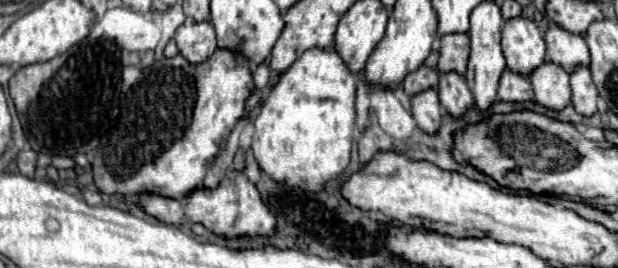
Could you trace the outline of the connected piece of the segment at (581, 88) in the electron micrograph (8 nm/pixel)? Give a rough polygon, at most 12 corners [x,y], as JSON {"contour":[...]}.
{"contour":[[587,68],[571,74],[573,108],[597,112],[597,88]]}

